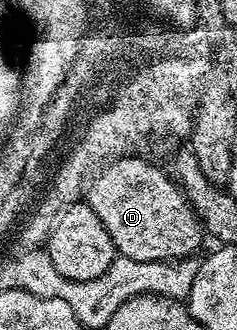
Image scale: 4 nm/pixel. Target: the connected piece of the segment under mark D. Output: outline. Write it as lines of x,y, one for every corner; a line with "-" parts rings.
135,154
103,163
102,184
90,182
84,191
84,203
104,222
115,253
137,262
179,262
193,257
204,237
204,224
186,197
186,193
169,175

